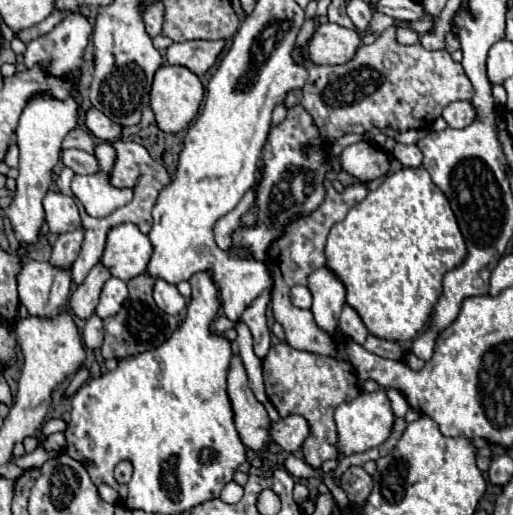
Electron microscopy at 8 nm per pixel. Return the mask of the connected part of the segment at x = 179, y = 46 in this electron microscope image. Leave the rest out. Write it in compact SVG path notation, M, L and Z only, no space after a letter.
M184 41L172 43L166 49L166 61L170 65L184 65L192 73L206 73L218 59L224 41Z

